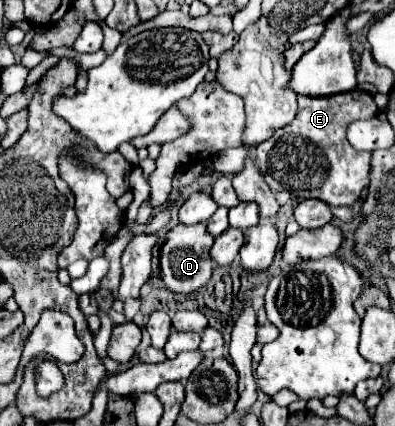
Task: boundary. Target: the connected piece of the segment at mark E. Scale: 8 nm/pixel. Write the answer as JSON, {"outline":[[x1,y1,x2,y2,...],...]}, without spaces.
{"outline":[[353,90,325,98,299,96,297,104,295,120,257,146,255,160,259,158,259,172,271,190,277,190,281,182,299,200,315,198,329,206,351,206,369,184,371,154,353,150,345,138,345,130,353,120,377,116,379,108,373,96]]}

